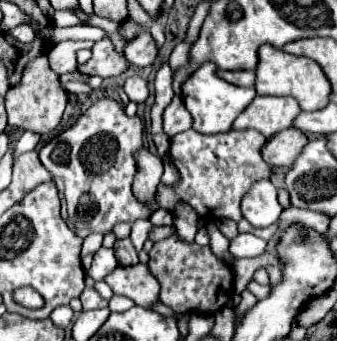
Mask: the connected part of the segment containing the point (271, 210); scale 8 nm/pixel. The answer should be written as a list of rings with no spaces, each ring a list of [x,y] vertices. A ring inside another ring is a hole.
[[[260,180],[242,200],[242,216],[254,228],[266,228],[278,220],[282,206],[278,202],[278,192],[268,180]]]

